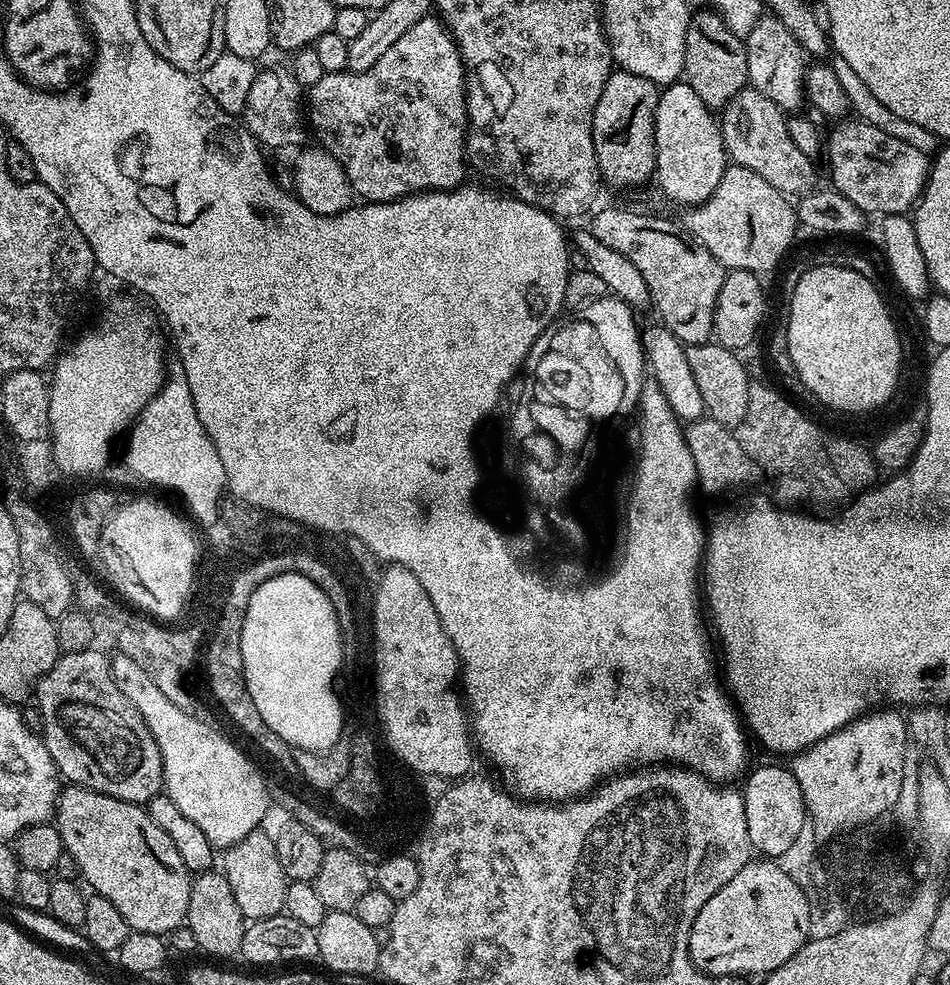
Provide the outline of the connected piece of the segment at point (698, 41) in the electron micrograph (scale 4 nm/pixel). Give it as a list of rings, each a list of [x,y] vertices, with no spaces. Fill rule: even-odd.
[[[703,11],[691,13],[692,21],[686,30],[683,79],[707,108],[722,110],[730,98],[748,84],[748,49],[745,41],[732,33],[717,12]]]

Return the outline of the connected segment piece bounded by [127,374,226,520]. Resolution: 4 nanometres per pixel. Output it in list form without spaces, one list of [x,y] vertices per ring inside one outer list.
[[[183,375],[165,379],[160,393],[140,411],[128,436],[128,468],[136,476],[141,476],[148,484],[161,484],[164,488],[173,488],[192,509],[191,515],[204,516],[204,520],[212,520],[216,516],[216,492],[226,492],[222,458],[218,458],[218,450],[214,450],[214,442],[206,434],[202,426],[202,418],[198,418],[198,410],[194,408],[194,398],[190,394],[190,386]]]

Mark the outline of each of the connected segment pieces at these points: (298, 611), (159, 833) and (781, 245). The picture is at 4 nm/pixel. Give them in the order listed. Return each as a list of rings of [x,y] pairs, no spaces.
[[[298,572],[280,573],[270,577],[253,590],[242,622],[242,666],[244,681],[256,707],[255,715],[293,749],[328,752],[342,738],[346,720],[330,702],[328,679],[330,670],[343,658],[340,628],[334,606],[311,578]]]
[[[68,786],[56,800],[54,823],[64,843],[64,851],[74,858],[74,862],[78,862],[83,883],[89,889],[92,887],[95,895],[111,902],[118,914],[126,918],[131,931],[164,936],[173,933],[187,921],[192,876],[178,850],[174,850],[174,842],[166,838],[166,830],[155,824],[141,805],[122,802],[89,788]]]
[[[732,164],[725,167],[722,182],[708,200],[687,209],[683,227],[728,270],[765,274],[780,264],[798,229],[797,209],[784,193],[774,190],[766,178]]]

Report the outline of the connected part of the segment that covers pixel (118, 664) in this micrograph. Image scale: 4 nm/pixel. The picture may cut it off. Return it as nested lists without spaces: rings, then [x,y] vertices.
[[[116,650],[111,653],[112,677],[122,690],[126,702],[138,710],[138,714],[146,722],[154,742],[158,742],[158,750],[162,754],[162,766],[164,767],[164,792],[194,822],[202,829],[202,834],[210,838],[213,849],[227,850],[231,844],[242,842],[246,834],[257,831],[264,820],[264,815],[270,811],[268,794],[269,785],[260,777],[260,772],[240,753],[236,744],[231,744],[220,732],[215,732],[208,724],[203,724],[187,708],[179,708],[165,697],[158,686],[151,671],[144,669],[141,661],[134,657],[128,657],[122,651]]]

